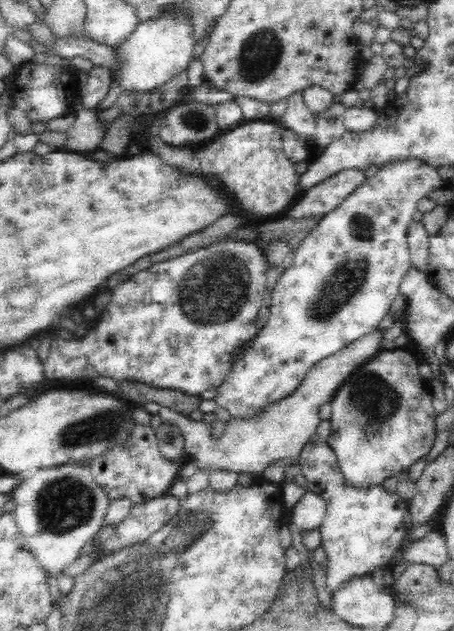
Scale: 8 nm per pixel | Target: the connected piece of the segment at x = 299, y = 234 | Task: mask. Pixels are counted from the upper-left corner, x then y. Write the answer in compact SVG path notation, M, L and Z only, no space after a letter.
M281 216L280 218L274 218L267 220L267 224L261 224L257 226L258 241L256 244L259 247L273 242L273 240L279 240L279 238L286 238L290 252L287 258L290 259L296 248L300 245L300 242L317 226L317 223L321 220L321 216L311 216L311 218L299 218L299 220L293 220Z

